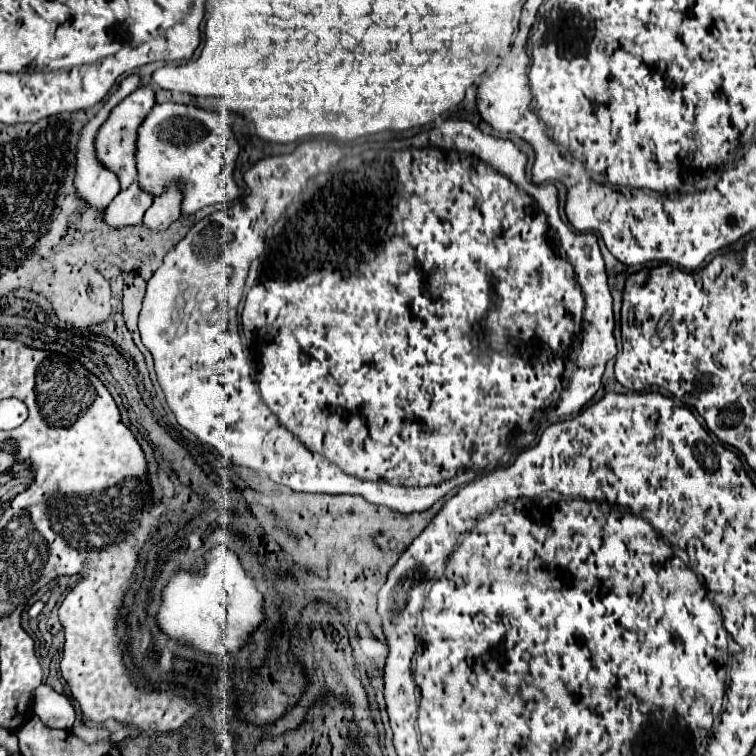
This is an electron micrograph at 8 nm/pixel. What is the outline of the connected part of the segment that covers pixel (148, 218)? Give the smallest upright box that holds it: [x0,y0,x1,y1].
[143,183,181,229]

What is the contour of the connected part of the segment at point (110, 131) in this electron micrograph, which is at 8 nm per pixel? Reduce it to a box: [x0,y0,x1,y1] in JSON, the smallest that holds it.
[97,85,155,189]

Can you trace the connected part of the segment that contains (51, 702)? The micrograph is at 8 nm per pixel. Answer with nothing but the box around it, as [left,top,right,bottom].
[33,685,75,729]

